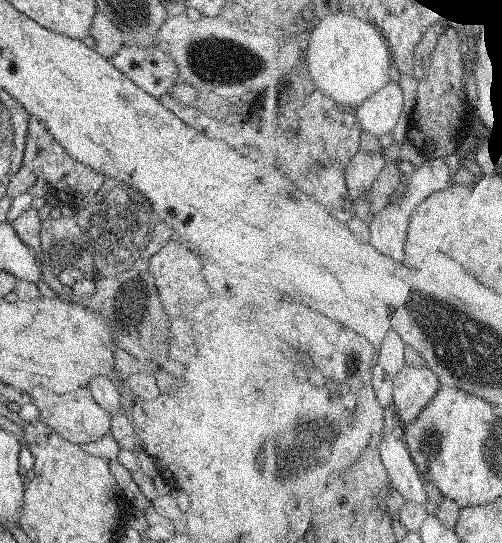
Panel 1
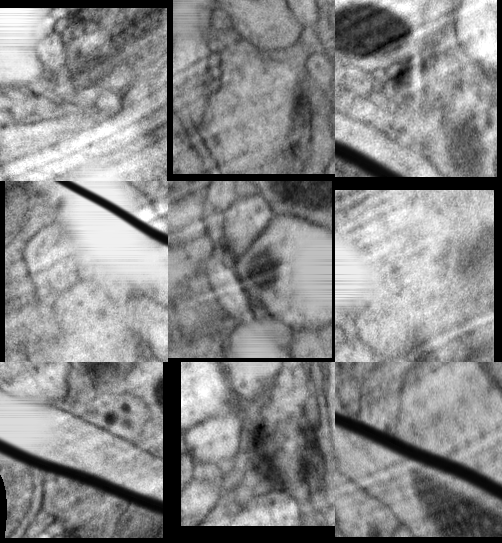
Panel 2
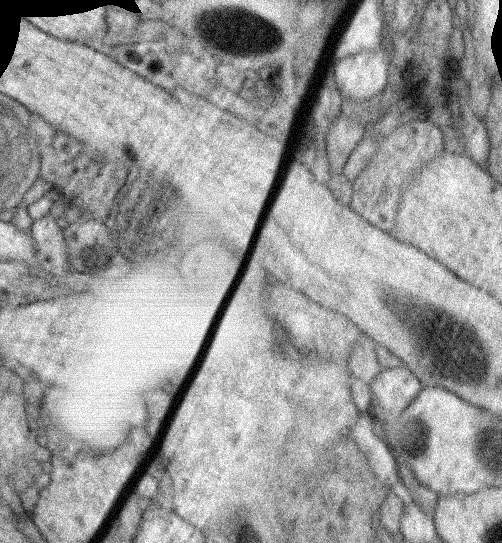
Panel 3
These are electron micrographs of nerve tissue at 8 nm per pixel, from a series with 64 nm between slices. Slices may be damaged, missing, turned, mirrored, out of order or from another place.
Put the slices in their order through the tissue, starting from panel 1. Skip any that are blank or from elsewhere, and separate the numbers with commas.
1, 2, 3

